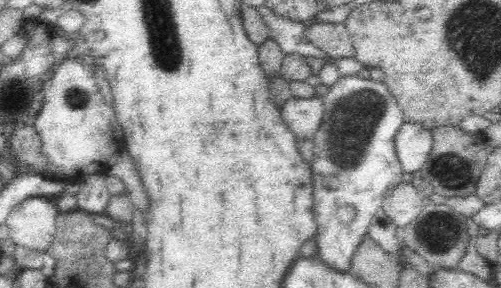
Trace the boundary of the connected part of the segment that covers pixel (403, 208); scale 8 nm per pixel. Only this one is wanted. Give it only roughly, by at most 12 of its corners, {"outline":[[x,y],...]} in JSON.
{"outline":[[399,183],[382,208],[398,229],[422,211],[411,183]]}

